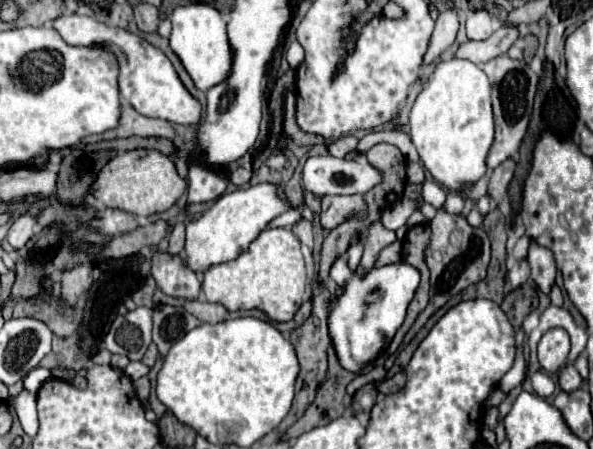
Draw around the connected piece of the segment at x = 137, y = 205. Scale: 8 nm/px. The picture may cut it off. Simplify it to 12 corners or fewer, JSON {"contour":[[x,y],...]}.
{"contour":[[157,150],[117,154],[91,194],[133,216],[169,210],[187,190]]}

